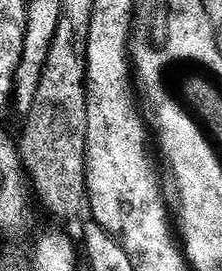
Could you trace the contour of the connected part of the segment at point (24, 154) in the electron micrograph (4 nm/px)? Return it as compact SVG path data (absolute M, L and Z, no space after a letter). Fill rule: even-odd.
M60 20L34 103L28 108L30 116L22 127L22 139L17 140L18 154L33 192L38 193L43 205L58 219L81 220L90 207L85 179L86 73L83 48L74 51L74 31L70 31L70 22Z

